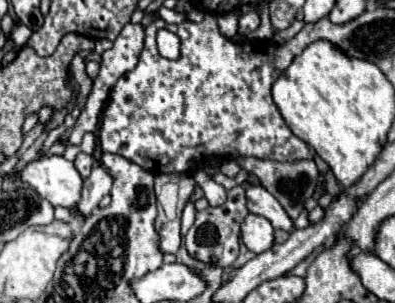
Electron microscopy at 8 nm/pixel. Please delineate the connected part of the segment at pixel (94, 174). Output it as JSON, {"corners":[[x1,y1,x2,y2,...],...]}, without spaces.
{"corners":[[95,160,93,162,93,170,89,174,89,178,83,180,83,190,81,190,81,200,77,204,79,208,79,214,81,216,89,216,99,200,111,192,111,186,113,186,113,176,109,174,109,170,105,170,105,166]]}

